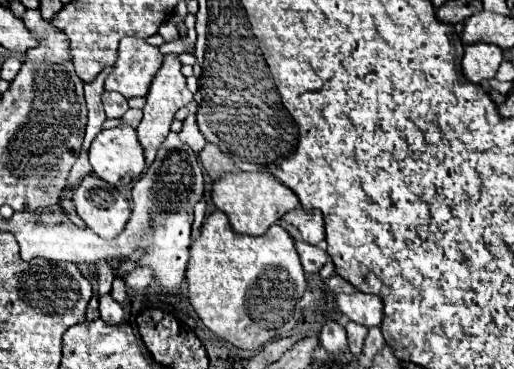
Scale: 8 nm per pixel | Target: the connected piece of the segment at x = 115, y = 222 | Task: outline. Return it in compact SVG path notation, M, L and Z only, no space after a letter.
M88 175L74 195L76 211L84 223L100 237L112 239L120 235L130 217L128 199L110 183L96 175Z

